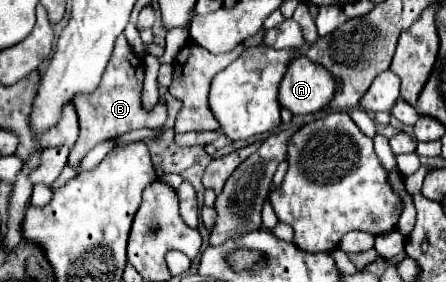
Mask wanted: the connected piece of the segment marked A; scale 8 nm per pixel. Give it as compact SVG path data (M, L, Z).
M295 57L279 83L279 103L293 115L317 113L335 93L333 77L307 57Z

